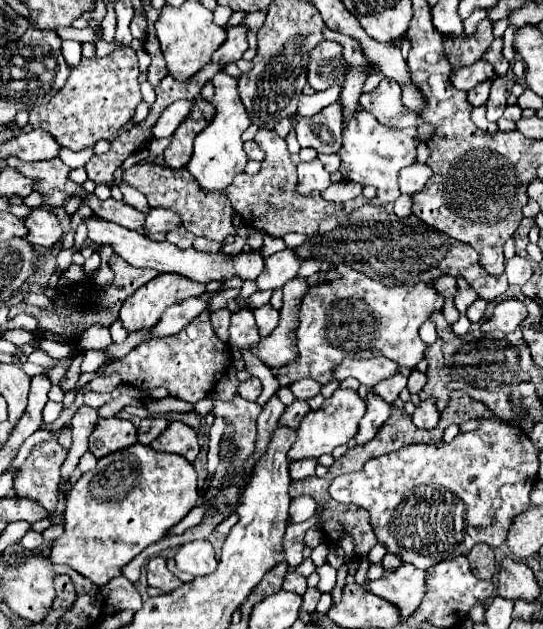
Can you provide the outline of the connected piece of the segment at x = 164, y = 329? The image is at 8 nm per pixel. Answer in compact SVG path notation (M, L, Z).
M187 299L183 303L171 305L163 317L159 319L159 323L155 327L149 329L149 337L147 339L161 339L161 337L171 337L175 333L179 333L191 319L195 319L197 315L201 315L203 311L209 311L209 301L207 299Z

